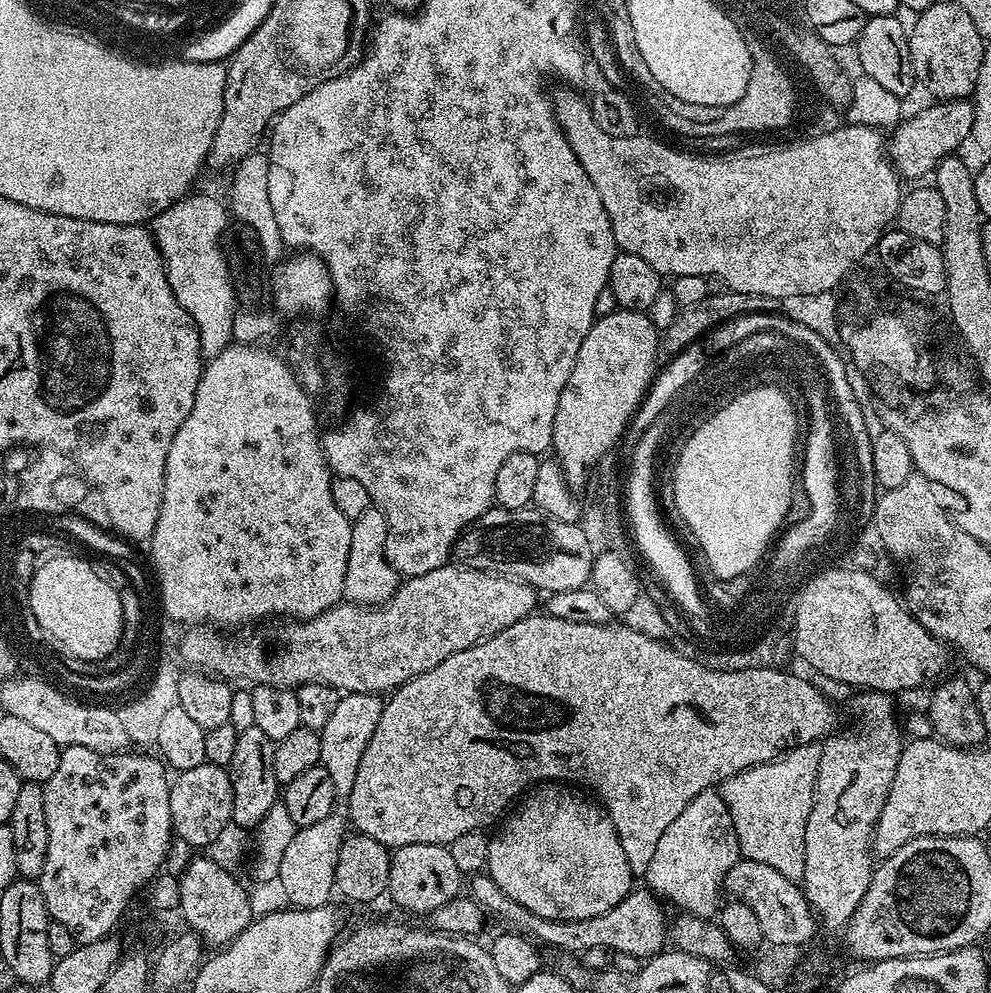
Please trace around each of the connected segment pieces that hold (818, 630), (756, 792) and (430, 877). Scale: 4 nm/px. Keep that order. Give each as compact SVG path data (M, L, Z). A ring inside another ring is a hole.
M834 571L815 580L800 601L797 637L793 640L795 655L800 655L826 679L837 680L840 684L853 684L856 690L897 694L920 688L927 680L939 681L945 675L945 645L912 617L901 597L897 593L896 597L887 586L885 581L871 580L859 572Z
M819 743L798 744L789 748L783 756L742 770L719 785L719 794L733 819L743 859L762 862L778 870L778 874L786 874L786 878L803 881L806 818L810 818L819 761Z
M415 844L402 846L391 853L390 878L387 895L400 908L408 912L435 910L449 904L461 895L460 880L462 874L447 844Z

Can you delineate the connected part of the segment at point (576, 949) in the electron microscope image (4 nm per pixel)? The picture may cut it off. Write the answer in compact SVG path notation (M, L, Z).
M486 874L473 875L471 880L471 899L475 900L485 913L492 915L493 912L498 919L508 923L505 925L509 929L515 930L541 945L543 945L542 943L550 944L563 952L581 954L580 952L592 952L595 948L608 948L609 953L622 951L639 958L647 958L656 955L657 952L665 951L666 941L670 936L669 917L664 917L664 912L660 909L661 897L644 886L628 892L622 898L622 902L618 902L616 906L610 906L610 910L606 910L594 918L551 920L542 918L538 914L530 914L530 910L526 910L524 906L518 906L518 902L514 902L514 898L506 898L506 894L502 894L502 890L498 890L498 884Z

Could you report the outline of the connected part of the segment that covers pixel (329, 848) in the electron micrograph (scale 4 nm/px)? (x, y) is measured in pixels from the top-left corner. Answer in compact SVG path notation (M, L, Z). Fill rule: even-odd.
M336 807L321 821L297 829L294 838L284 850L276 879L289 905L302 909L316 909L325 907L331 901L329 898L334 894L336 883L334 869L338 862L338 851L347 830L347 813L341 807Z

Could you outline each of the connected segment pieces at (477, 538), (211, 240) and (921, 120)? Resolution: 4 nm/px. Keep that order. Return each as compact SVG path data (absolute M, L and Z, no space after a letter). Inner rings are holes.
M493 507L464 529L454 549L455 563L483 572L496 572L499 576L512 576L544 594L585 587L592 578L592 557L579 523L549 520L543 512L531 507L516 512Z
M195 192L172 203L150 222L150 231L163 255L172 293L195 322L200 334L200 348L210 358L233 343L232 324L238 311L229 268L220 246L227 225L225 203L214 196Z
M946 100L932 102L929 108L916 112L912 117L904 118L891 129L892 140L887 145L886 151L892 161L893 168L905 181L920 182L923 176L931 177L936 167L943 160L953 155L964 143L969 143L972 127L974 126L973 101Z

